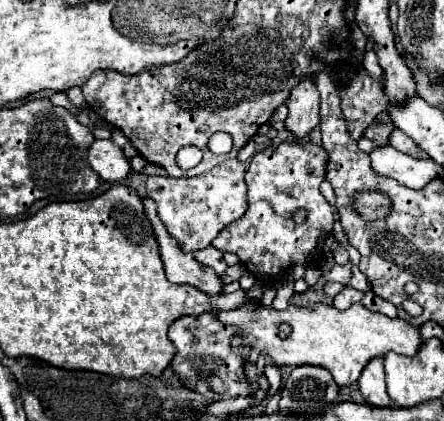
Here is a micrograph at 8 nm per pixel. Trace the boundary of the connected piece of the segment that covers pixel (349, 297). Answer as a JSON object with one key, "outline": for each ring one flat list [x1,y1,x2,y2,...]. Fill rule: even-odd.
{"outline":[[346,287,344,291,340,291,336,297,334,297,334,307,336,309,348,309,350,305,354,305,354,303,358,303,360,299,362,299,362,291,356,291,356,289,352,289,352,287]]}

